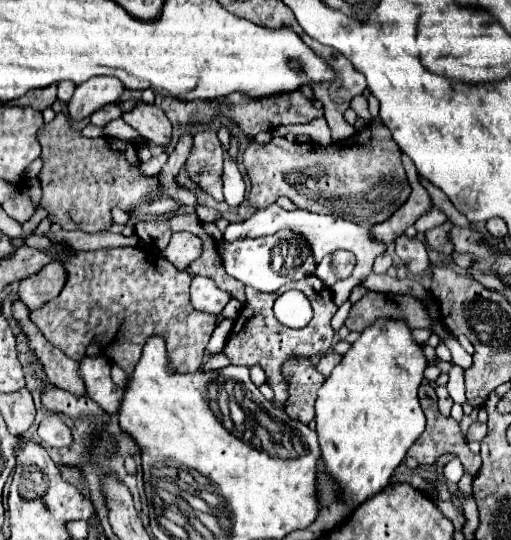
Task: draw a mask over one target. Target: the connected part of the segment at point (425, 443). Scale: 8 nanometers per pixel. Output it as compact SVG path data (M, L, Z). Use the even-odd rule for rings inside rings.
M422 384L420 390L418 390L418 396L420 396L422 410L424 410L424 414L426 414L426 418L428 418L428 424L426 424L426 430L422 432L422 436L420 436L420 438L412 444L412 448L408 450L408 456L416 458L420 464L434 464L440 454L452 452L452 454L456 454L456 456L460 458L464 470L470 472L472 476L476 476L476 472L478 472L482 460L480 460L480 456L476 456L476 454L470 452L468 440L466 440L466 436L464 436L462 430L460 430L460 422L456 422L452 416L442 416L442 414L440 414L438 404L436 404L434 386L432 386L432 384Z

